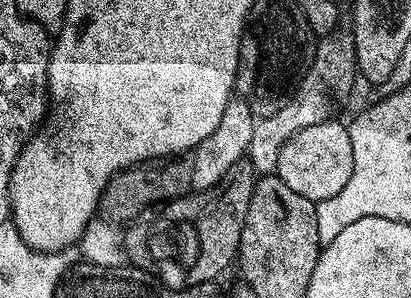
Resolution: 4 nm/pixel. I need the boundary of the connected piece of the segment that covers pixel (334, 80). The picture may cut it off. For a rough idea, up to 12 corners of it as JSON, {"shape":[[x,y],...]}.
{"shape":[[351,33],[319,39],[290,104],[256,119],[246,157],[277,169],[283,145],[335,115],[357,81]]}

